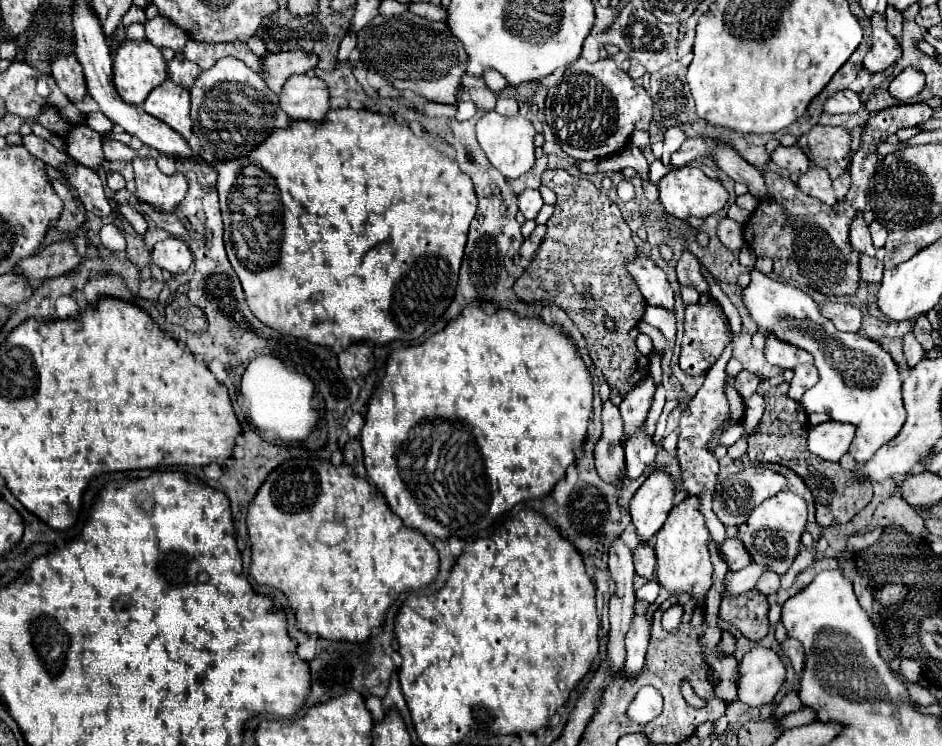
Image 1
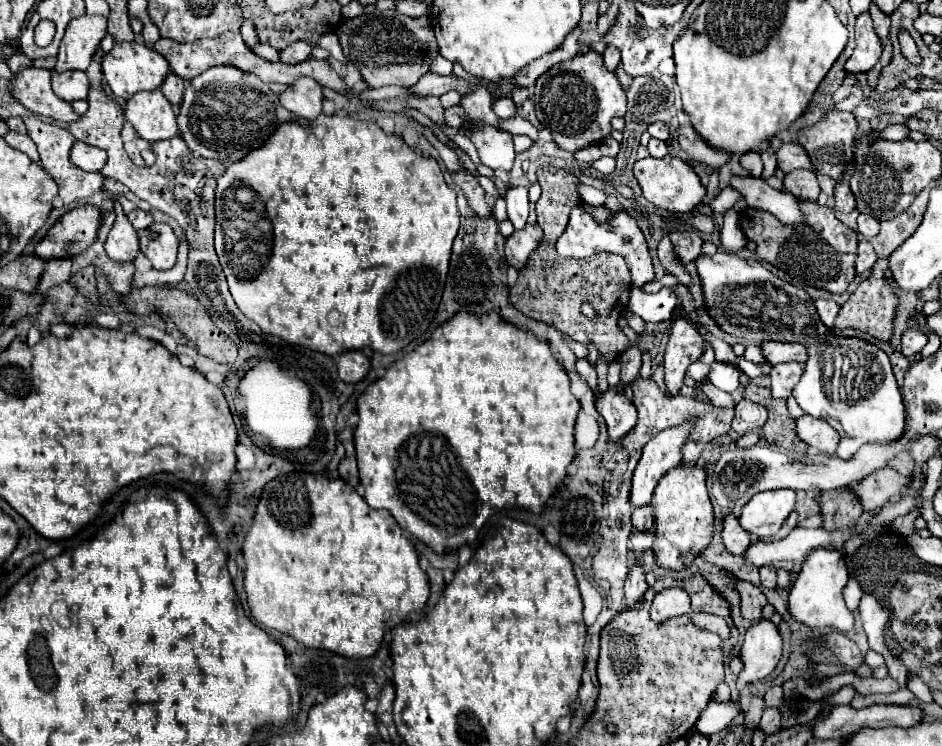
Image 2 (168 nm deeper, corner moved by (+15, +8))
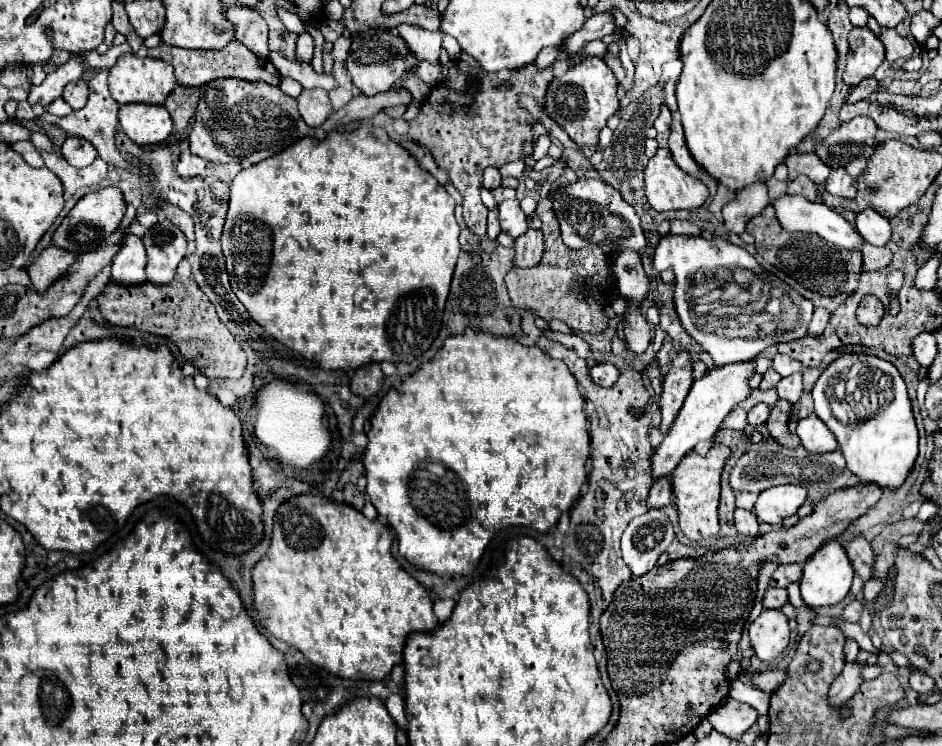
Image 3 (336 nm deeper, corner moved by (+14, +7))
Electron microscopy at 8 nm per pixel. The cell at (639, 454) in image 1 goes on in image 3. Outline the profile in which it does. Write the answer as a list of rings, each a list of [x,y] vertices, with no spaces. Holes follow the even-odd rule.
[[[599,363],[591,369],[591,379],[599,387],[613,387],[619,377],[619,369],[613,363]]]

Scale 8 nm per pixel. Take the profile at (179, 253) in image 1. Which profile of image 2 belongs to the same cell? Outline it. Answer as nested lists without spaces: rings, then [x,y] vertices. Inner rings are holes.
[[[154,222],[140,234],[140,252],[152,262],[154,270],[170,270],[176,264],[178,238],[164,222]]]

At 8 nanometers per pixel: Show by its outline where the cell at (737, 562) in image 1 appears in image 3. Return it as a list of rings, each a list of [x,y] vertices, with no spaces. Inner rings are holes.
[[[735,509],[735,529],[737,529],[737,533],[741,533],[745,537],[755,537],[759,531],[757,517],[751,511]]]

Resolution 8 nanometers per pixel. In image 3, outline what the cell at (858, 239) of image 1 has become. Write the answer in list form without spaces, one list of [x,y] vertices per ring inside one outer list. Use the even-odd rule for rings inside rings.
[[[835,169],[831,171],[825,189],[835,195],[835,197],[843,197],[843,199],[855,199],[857,195],[857,179],[851,177],[849,173],[845,173],[845,169]]]

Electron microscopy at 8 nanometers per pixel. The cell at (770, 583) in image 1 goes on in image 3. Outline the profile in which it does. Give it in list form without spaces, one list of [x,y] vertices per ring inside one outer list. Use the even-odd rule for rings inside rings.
[[[795,563],[793,565],[779,565],[775,569],[775,573],[771,575],[769,585],[771,587],[787,587],[789,583],[799,581],[801,579],[801,573],[803,573],[801,565],[795,565]]]

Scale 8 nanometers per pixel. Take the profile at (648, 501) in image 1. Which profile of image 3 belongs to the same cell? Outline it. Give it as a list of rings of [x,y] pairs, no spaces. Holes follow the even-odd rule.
[[[747,361],[747,363],[727,365],[727,367],[721,367],[721,369],[711,369],[701,379],[693,381],[693,387],[691,387],[677,419],[669,427],[663,443],[659,447],[655,447],[655,451],[649,457],[651,481],[657,481],[661,477],[669,477],[673,473],[673,469],[677,467],[677,461],[681,461],[681,457],[685,457],[699,441],[709,441],[715,435],[717,427],[727,417],[727,413],[739,401],[749,397],[751,389],[749,389],[747,381],[753,375],[753,371],[755,371],[755,363]]]

